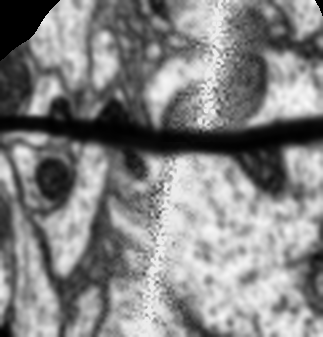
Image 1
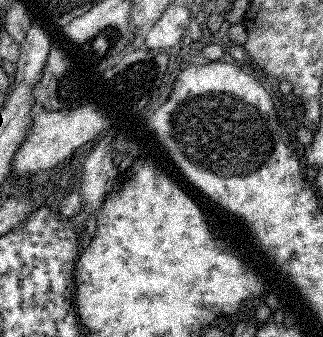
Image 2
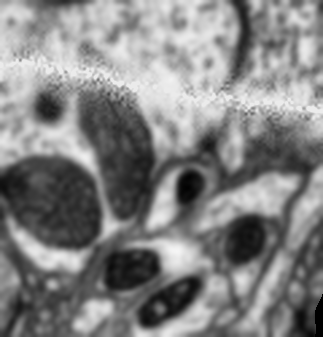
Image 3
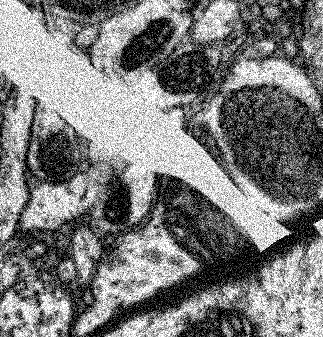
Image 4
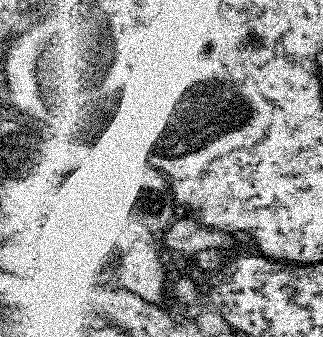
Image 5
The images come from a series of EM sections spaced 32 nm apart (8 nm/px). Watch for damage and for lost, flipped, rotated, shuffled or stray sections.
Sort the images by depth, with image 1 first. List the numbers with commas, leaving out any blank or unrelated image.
1, 2, 3, 4, 5

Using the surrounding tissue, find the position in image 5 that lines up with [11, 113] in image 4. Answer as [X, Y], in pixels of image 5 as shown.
[12, 297]

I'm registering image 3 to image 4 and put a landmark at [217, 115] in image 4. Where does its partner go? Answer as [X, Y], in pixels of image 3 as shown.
[103, 226]

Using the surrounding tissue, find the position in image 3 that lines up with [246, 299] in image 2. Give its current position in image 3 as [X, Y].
[85, 0]

